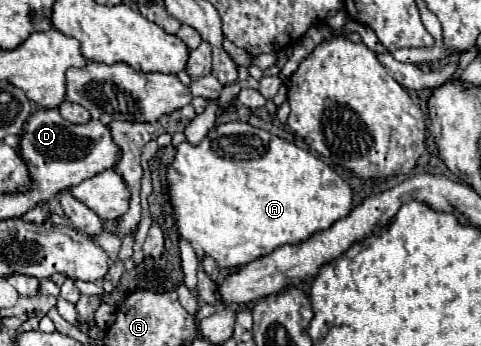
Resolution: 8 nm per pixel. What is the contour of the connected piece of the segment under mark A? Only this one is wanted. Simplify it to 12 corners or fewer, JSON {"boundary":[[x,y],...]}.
{"boundary":[[245,122],[181,142],[173,222],[243,266],[345,218],[349,184]]}

